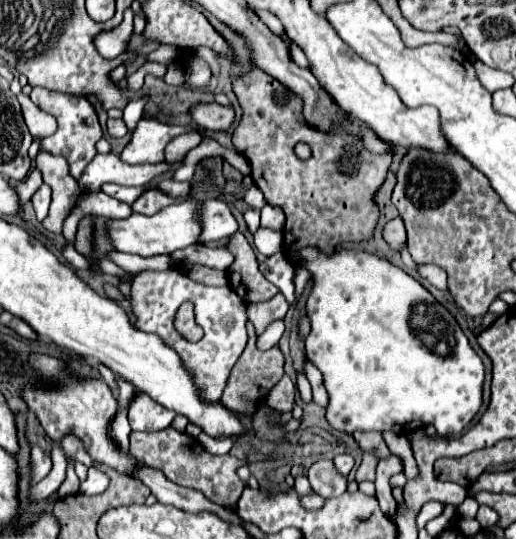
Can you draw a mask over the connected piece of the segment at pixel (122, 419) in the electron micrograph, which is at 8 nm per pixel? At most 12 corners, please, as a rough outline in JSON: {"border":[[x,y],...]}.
{"border":[[126,409],[116,415],[112,437],[128,451],[128,419]]}

